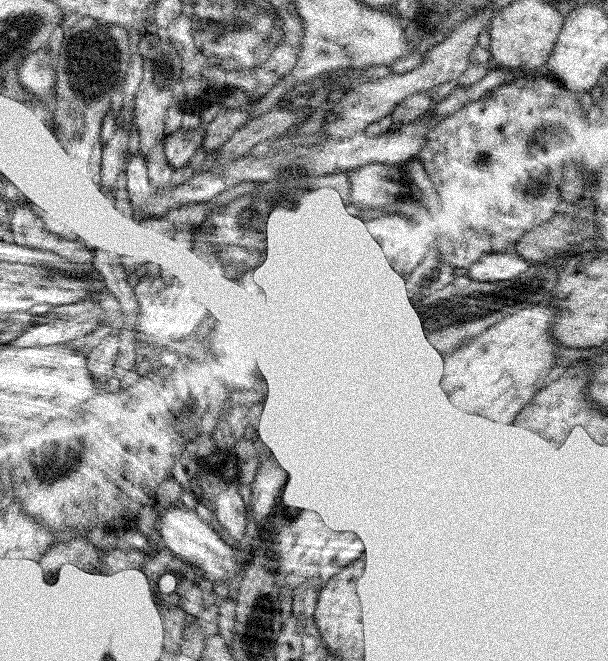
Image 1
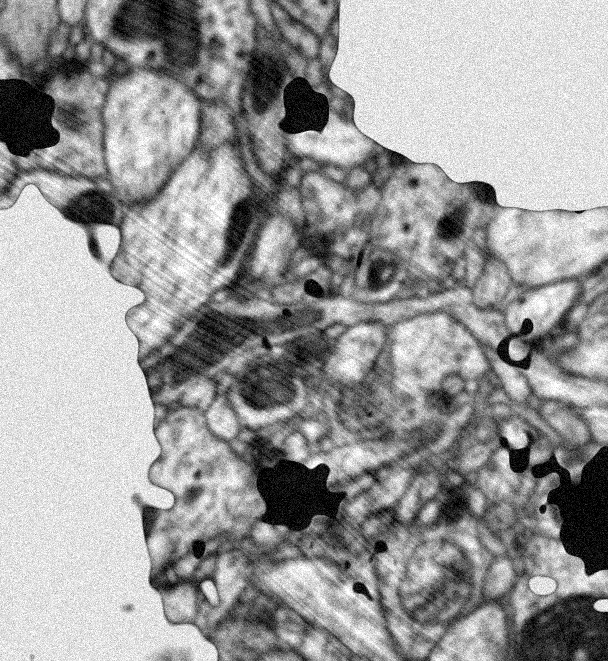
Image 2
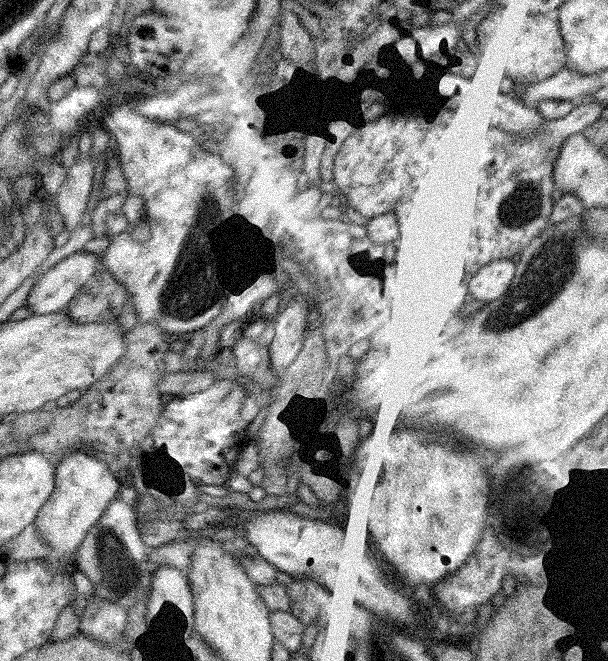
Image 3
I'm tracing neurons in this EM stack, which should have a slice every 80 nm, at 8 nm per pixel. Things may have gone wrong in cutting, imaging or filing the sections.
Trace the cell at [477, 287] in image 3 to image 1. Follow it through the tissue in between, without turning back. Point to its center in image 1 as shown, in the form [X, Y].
[505, 266]

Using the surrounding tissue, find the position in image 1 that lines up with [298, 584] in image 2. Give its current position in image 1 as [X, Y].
[391, 44]

